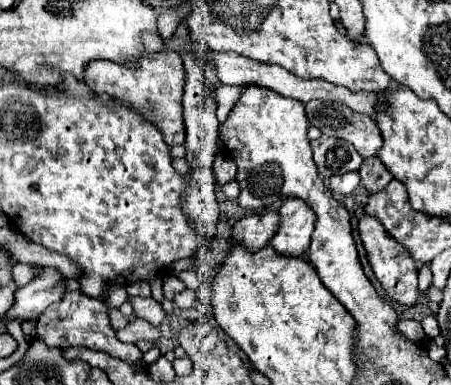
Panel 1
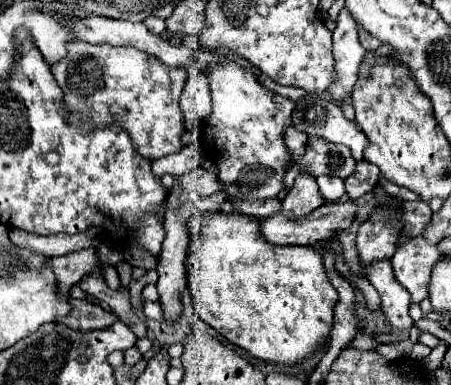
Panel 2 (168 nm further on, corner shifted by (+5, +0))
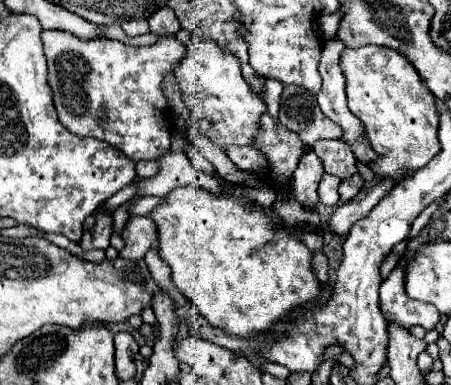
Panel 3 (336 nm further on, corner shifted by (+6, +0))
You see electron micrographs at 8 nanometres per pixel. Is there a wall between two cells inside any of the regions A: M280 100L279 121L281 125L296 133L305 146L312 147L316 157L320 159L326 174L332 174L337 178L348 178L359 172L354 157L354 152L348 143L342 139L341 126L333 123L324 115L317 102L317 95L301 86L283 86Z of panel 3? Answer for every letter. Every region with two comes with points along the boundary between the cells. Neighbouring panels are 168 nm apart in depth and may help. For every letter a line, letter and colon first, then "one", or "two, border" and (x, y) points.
A: two, border (341, 139), (323, 138), (318, 140), (313, 147)

